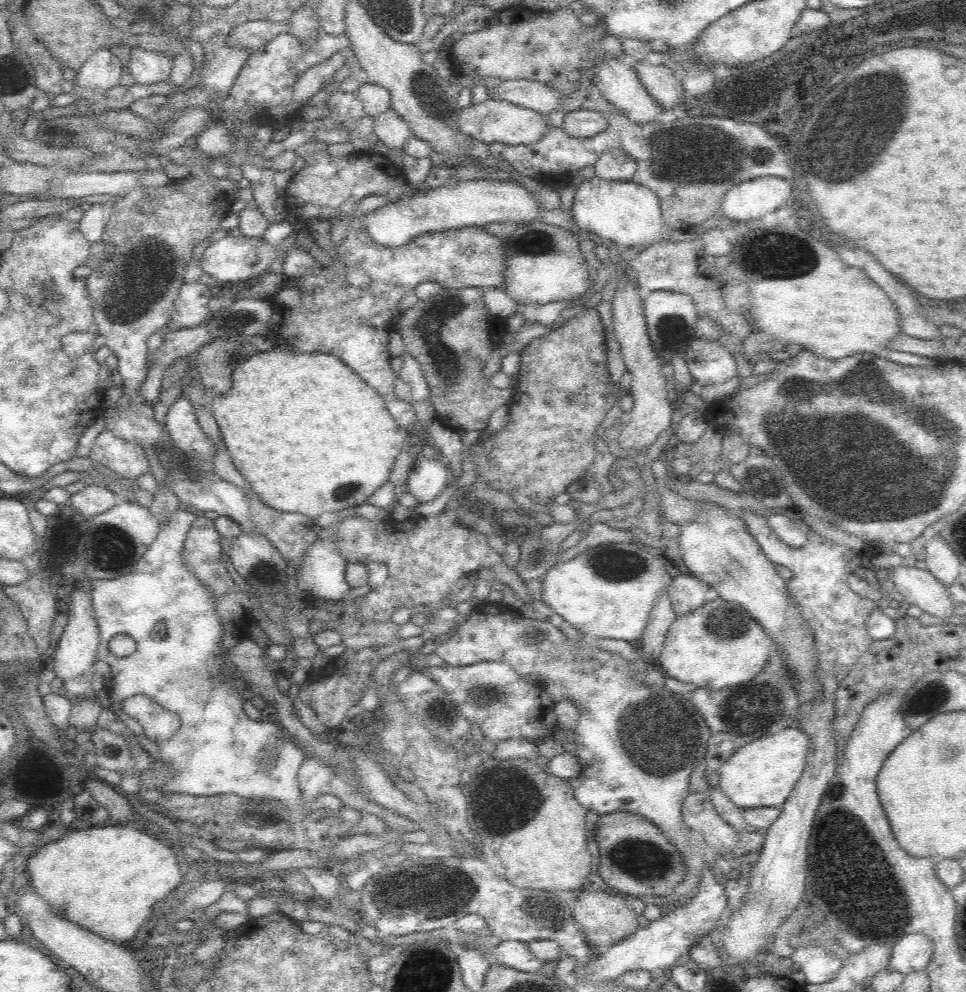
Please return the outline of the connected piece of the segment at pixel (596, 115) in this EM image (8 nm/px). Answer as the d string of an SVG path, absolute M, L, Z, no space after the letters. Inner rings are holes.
M572 110L564 116L563 131L570 137L588 138L600 134L608 128L608 120L600 112L594 110Z

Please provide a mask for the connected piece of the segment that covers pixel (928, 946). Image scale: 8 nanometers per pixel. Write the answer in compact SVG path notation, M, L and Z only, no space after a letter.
M908 933L894 942L890 969L901 973L924 970L934 954L932 940L924 933Z

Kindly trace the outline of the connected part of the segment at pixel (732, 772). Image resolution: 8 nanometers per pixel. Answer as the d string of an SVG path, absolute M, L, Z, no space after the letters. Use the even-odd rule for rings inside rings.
M784 726L784 730L768 732L746 743L717 770L720 790L736 805L745 810L762 806L781 808L798 782L805 765L809 736L802 729Z

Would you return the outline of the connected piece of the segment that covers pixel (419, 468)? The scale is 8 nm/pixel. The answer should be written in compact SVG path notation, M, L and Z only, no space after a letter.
M417 457L408 473L405 490L419 503L430 502L441 495L450 483L448 469L441 459Z

